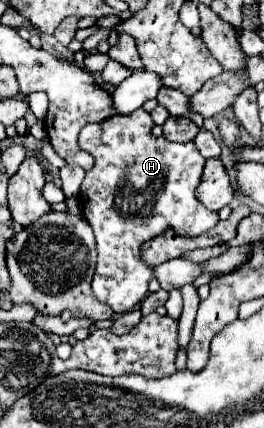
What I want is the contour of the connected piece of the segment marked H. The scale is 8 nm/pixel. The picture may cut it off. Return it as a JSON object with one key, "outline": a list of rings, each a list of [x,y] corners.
{"outline":[[[138,108],[128,116],[112,116],[104,122],[88,124],[78,138],[80,148],[94,156],[94,168],[86,172],[78,196],[82,202],[82,214],[90,222],[98,242],[98,266],[92,280],[92,292],[100,302],[110,304],[116,314],[130,312],[148,294],[152,268],[142,264],[140,260],[142,242],[164,234],[168,228],[172,228],[176,234],[182,236],[198,236],[214,228],[220,220],[218,212],[204,208],[194,196],[194,188],[198,186],[206,162],[198,152],[198,148],[192,142],[176,144],[164,138],[154,138],[152,126],[154,122],[150,114]]]}

